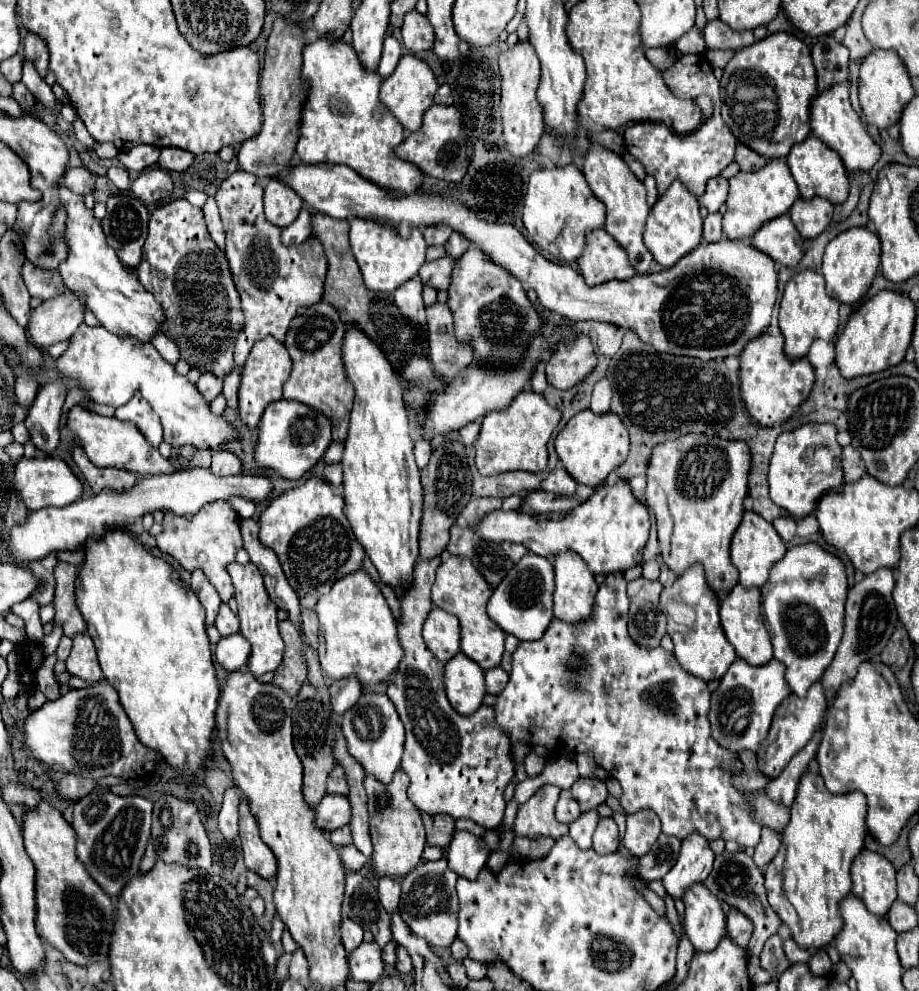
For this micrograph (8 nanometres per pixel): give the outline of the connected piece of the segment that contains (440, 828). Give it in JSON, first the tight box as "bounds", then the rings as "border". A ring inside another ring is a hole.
{"bounds":[422,812,454,848],"border":[[[422,812],[422,822],[426,828],[426,844],[446,848],[446,838],[450,838],[450,830],[454,830],[454,818]]]}

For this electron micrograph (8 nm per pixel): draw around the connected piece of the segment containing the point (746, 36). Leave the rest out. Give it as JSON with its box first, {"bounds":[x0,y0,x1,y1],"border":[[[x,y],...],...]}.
{"bounds":[704,20,754,50],"border":[[[710,20],[704,26],[704,40],[706,40],[706,48],[710,50],[740,50],[748,44],[754,42],[754,34],[752,30],[730,30],[726,24],[722,24],[720,20]]]}

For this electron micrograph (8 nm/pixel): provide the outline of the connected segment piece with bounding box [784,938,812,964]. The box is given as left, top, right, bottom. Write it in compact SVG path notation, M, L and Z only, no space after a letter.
M792 938L784 940L784 952L786 952L786 956L788 956L788 960L792 964L796 964L796 962L808 962L812 958L812 954L808 950L804 950L804 948L798 948L798 944Z

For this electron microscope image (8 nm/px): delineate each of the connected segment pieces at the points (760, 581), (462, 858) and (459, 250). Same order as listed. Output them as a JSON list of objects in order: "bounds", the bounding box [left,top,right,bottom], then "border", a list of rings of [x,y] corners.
[{"bounds":[730,512,788,588],"border":[[[746,512],[742,518],[742,524],[738,526],[738,532],[732,538],[732,546],[730,546],[732,564],[740,572],[740,584],[744,588],[764,586],[768,580],[768,570],[770,570],[772,562],[782,560],[786,550],[788,550],[786,544],[782,542],[782,538],[778,538],[778,532],[774,530],[774,526],[770,522],[760,518],[756,512]]]},{"bounds":[446,830,490,880],"border":[[[456,830],[446,848],[446,860],[450,870],[454,870],[458,876],[472,880],[486,866],[488,854],[490,848],[486,848],[486,844],[478,836],[464,830]]]},{"bounds":[446,234,468,260],"border":[[[452,234],[450,238],[448,238],[448,242],[446,242],[446,252],[448,252],[448,256],[450,258],[454,258],[454,260],[458,260],[466,250],[468,250],[468,246],[466,246],[466,240],[460,236],[460,234]]]}]

